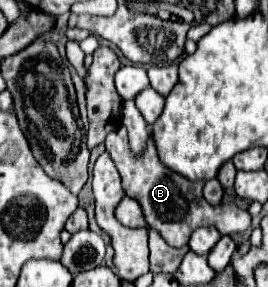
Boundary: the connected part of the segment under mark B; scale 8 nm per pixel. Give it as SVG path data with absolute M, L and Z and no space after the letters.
M119 126L119 130L113 130L111 134L107 134L105 146L121 174L125 194L135 198L143 206L149 228L155 228L169 246L173 248L185 246L189 242L191 232L199 226L215 226L221 234L235 234L251 228L251 214L247 210L241 210L235 204L211 206L209 202L205 202L201 194L203 182L187 182L183 176L167 170L159 162L151 138L147 142L147 154L143 154L143 158L135 158L131 154L125 126Z

